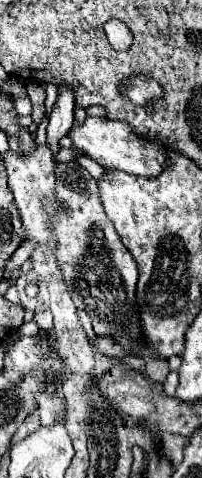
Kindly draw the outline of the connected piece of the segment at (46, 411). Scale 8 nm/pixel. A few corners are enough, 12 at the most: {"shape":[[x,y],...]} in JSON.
{"shape":[[42,392],[36,394],[40,422],[54,424],[64,400],[48,400]]}

